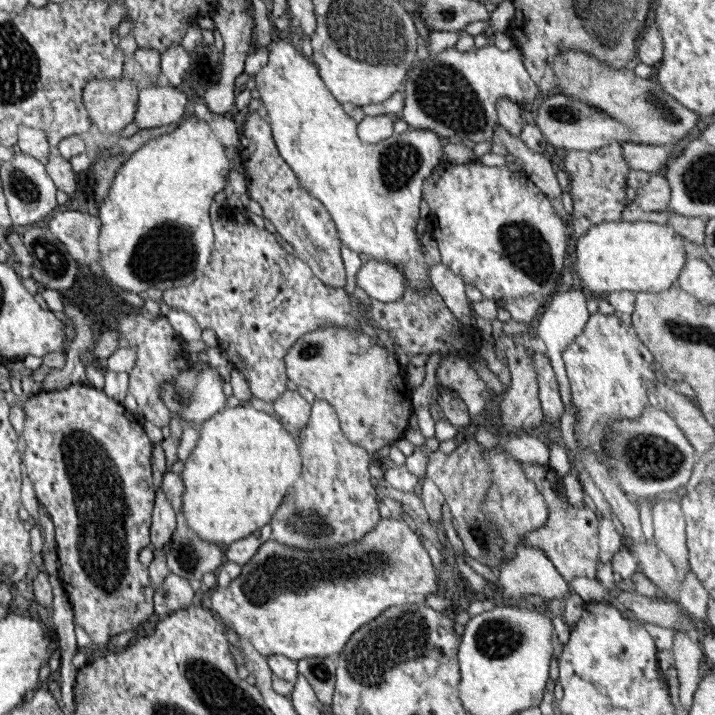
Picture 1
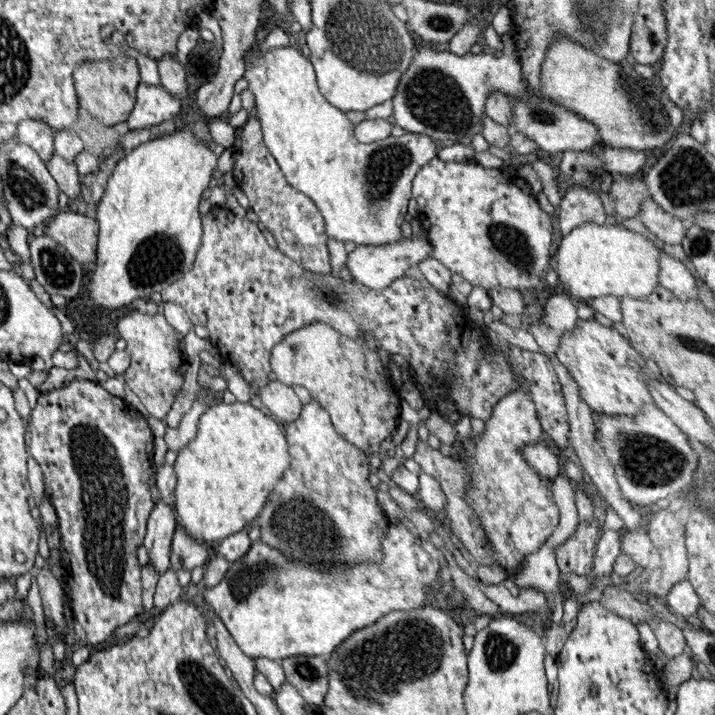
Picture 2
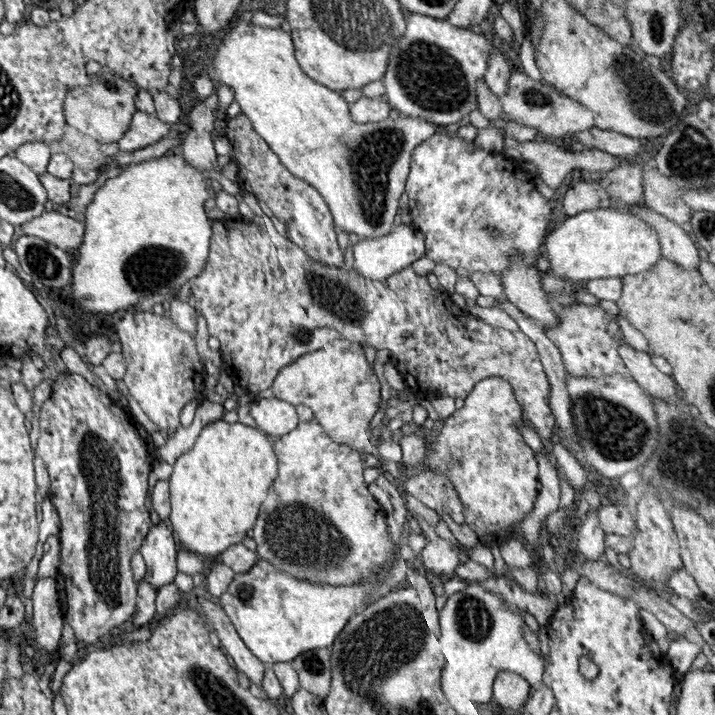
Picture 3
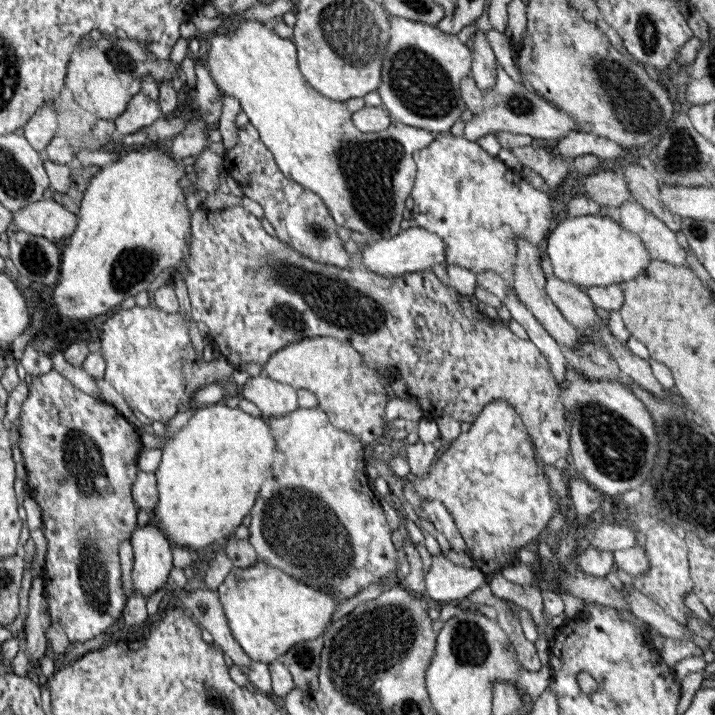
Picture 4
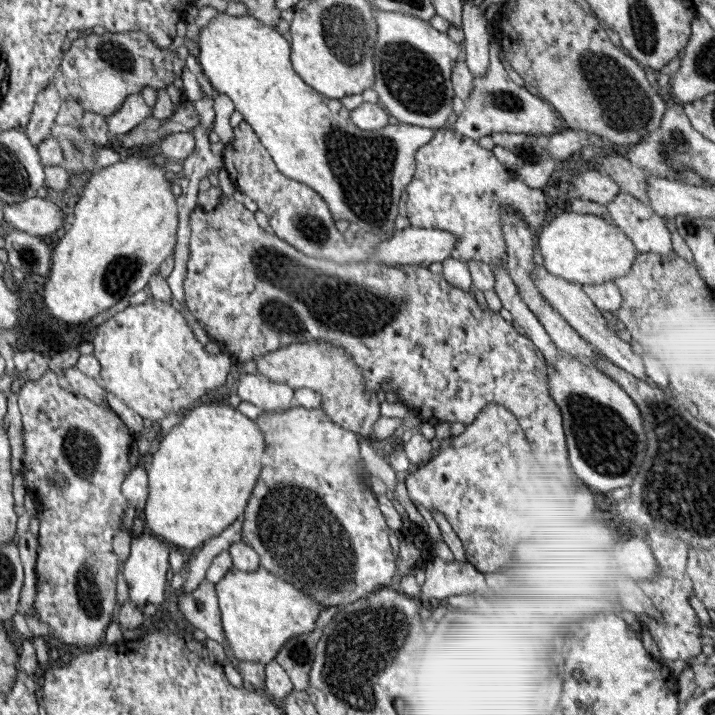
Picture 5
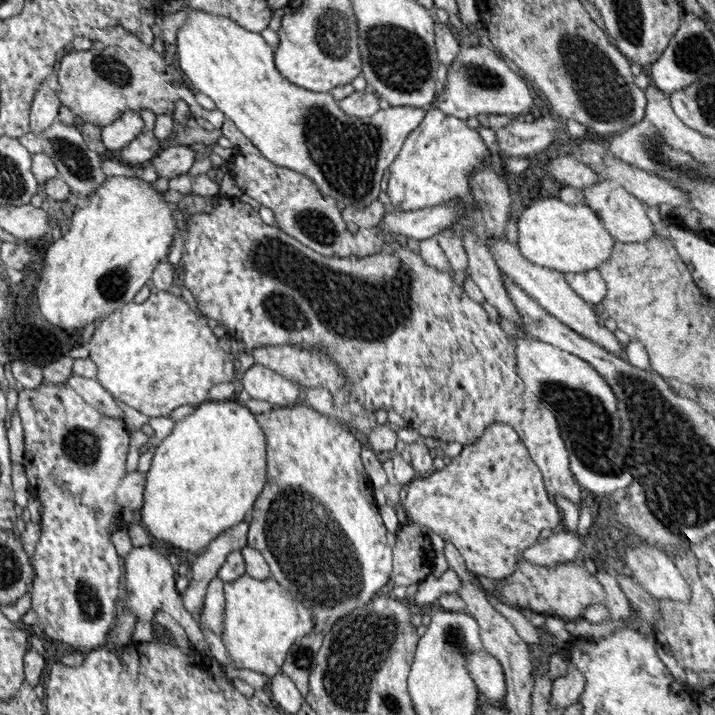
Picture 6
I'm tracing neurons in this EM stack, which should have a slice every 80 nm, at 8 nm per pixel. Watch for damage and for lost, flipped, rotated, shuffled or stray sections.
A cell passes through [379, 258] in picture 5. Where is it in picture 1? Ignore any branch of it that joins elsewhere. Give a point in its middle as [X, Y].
[379, 281]

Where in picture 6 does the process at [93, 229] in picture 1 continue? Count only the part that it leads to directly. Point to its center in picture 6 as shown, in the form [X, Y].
[27, 223]

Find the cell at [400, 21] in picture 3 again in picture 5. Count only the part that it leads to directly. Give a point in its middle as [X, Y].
[333, 34]

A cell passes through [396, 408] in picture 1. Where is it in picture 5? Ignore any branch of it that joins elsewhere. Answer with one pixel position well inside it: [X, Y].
[329, 371]

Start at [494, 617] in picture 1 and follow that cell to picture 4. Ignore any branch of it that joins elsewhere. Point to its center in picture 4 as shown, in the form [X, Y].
[473, 652]

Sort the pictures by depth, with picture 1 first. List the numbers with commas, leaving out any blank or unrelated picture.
1, 2, 3, 4, 5, 6

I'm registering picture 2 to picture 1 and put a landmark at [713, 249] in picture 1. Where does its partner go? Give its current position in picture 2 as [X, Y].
[700, 259]

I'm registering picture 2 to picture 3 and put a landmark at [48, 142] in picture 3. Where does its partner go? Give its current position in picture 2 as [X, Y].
[53, 115]

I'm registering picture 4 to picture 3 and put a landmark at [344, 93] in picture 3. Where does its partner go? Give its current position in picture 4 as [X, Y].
[349, 106]

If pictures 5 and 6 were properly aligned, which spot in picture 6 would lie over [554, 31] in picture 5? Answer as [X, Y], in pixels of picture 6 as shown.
[546, 17]

